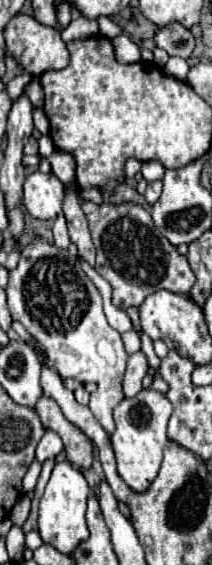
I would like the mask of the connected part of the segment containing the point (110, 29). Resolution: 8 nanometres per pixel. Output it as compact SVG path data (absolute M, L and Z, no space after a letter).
M102 16L102 18L98 18L98 24L100 24L100 34L102 34L102 36L106 36L106 38L116 38L116 36L120 36L120 34L125 34L138 44L138 41L134 37L122 30L122 28L120 28L116 22L112 22L110 18L104 18L104 16Z

